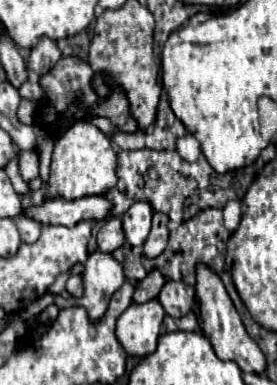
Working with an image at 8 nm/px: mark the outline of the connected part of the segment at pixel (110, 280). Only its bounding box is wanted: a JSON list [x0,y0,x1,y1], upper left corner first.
[56,252,126,322]

